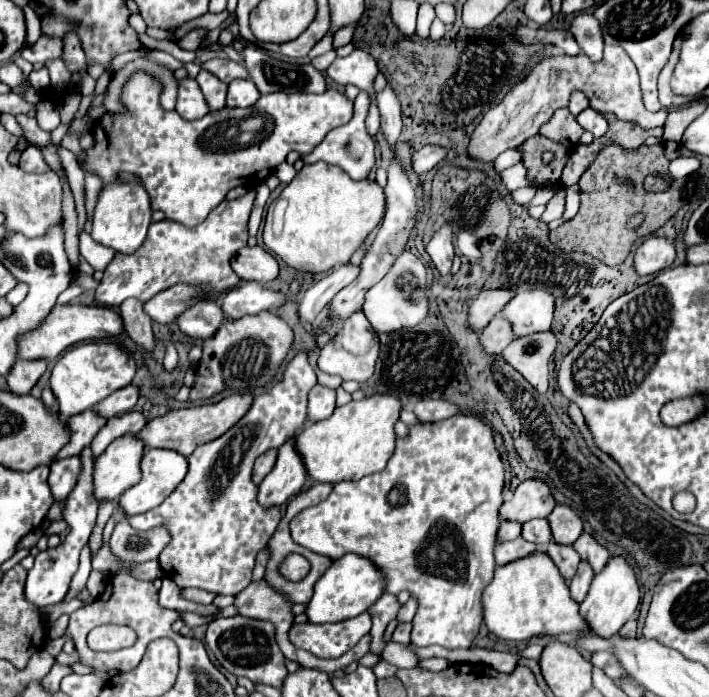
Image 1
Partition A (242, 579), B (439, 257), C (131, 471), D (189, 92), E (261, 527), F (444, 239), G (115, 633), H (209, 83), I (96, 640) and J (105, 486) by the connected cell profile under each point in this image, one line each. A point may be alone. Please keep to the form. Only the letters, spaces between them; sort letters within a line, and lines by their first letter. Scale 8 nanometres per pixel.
A E
B F
C J
D
G I
H

